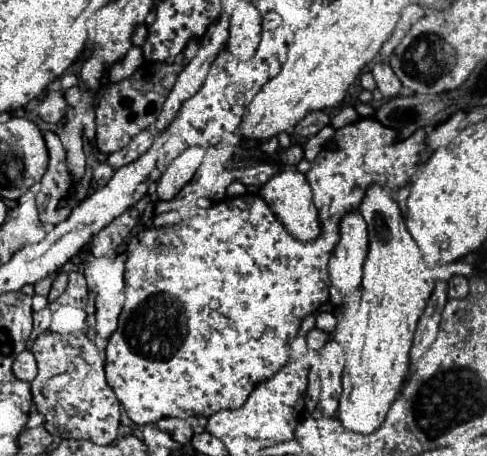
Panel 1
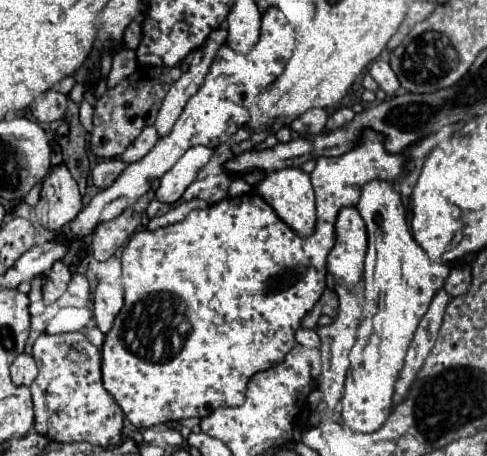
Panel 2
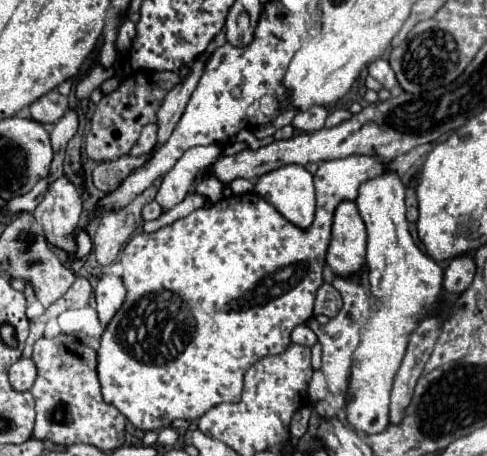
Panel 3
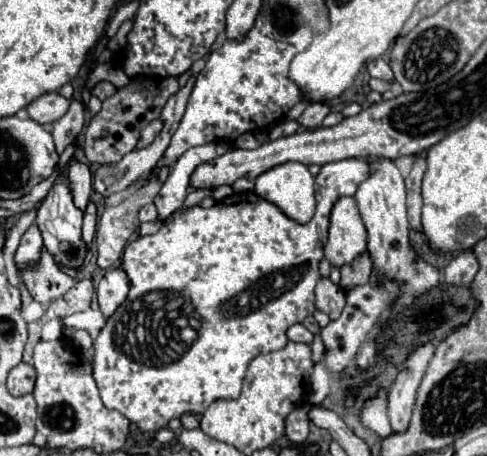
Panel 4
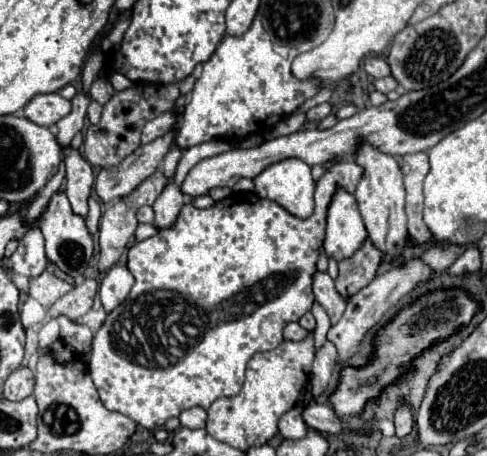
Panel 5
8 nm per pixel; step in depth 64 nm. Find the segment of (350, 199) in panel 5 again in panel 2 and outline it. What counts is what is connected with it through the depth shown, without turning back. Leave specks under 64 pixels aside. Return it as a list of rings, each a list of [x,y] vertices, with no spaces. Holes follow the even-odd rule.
[[[346,206],[336,218],[336,242],[328,254],[328,270],[338,284],[354,286],[364,268],[366,226],[354,206]]]

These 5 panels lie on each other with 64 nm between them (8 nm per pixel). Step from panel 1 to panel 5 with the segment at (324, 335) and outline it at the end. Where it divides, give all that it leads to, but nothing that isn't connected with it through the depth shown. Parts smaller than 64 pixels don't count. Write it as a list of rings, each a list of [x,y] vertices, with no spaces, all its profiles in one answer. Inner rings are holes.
[[[288,322],[284,326],[284,340],[302,340],[308,336],[308,330],[304,330],[298,322]]]

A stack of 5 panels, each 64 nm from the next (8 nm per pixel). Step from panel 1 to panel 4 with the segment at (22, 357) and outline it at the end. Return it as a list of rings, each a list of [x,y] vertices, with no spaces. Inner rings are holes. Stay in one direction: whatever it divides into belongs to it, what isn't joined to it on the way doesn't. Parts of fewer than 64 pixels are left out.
[[[20,362],[16,368],[10,370],[6,386],[12,396],[24,396],[24,394],[32,392],[34,380],[36,380],[36,370],[30,364]]]

